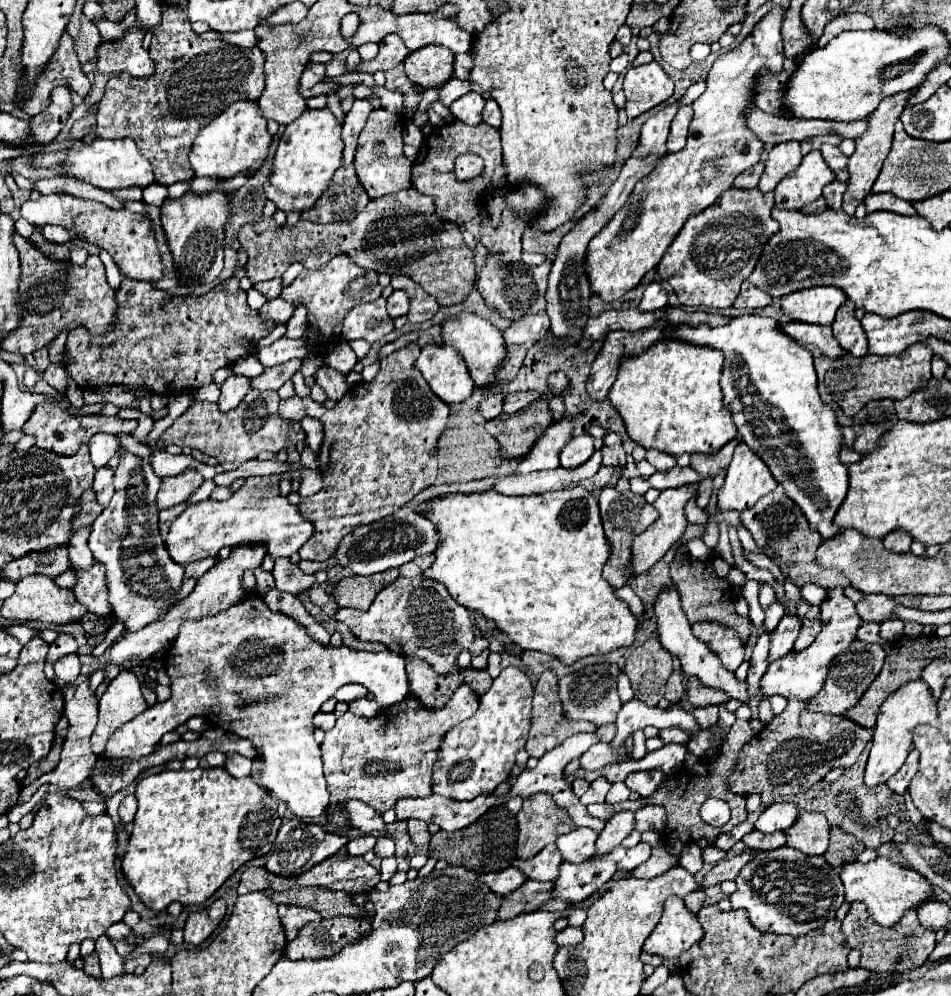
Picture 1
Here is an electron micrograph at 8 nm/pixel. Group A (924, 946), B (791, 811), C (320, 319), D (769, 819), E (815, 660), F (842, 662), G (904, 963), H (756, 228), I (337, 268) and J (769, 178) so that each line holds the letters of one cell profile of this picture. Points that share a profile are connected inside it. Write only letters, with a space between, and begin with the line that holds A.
A G
B D
C I
E
F
H
J

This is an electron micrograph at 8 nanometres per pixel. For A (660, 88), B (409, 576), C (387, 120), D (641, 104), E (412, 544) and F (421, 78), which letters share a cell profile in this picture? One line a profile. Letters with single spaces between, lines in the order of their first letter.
A D
B
C
E
F

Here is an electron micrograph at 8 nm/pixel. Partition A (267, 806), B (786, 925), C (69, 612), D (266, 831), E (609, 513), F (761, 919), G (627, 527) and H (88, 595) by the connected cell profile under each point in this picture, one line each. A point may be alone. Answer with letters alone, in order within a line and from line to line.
A D
B F
C
E G
H

